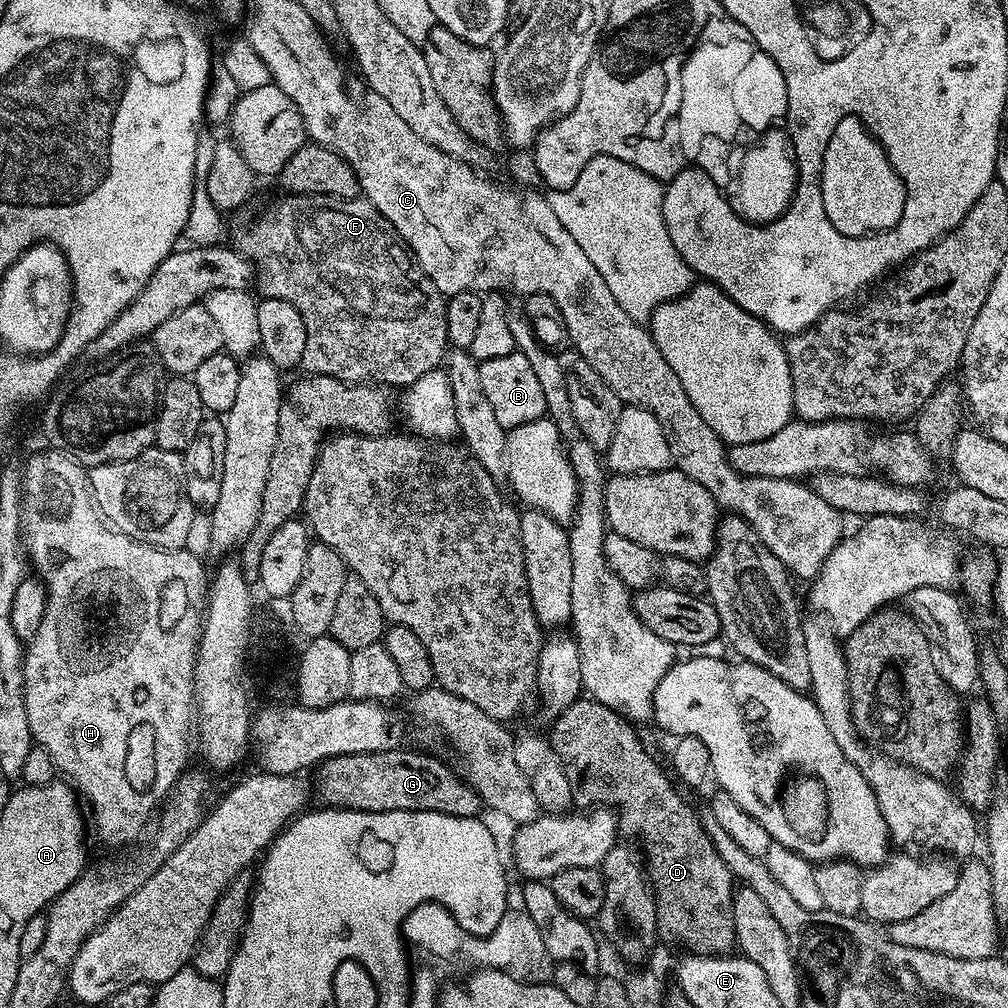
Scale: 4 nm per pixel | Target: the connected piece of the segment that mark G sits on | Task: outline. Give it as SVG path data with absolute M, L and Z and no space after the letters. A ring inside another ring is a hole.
M395 748L390 751L378 751L378 752L367 752L366 754L350 754L349 756L335 756L329 760L324 761L323 764L319 765L318 773L320 772L320 781L314 784L314 792L321 796L323 803L329 808L349 808L355 812L393 812L394 810L406 810L411 812L434 812L434 813L446 813L451 816L458 817L477 817L482 810L483 802L479 795L469 784L464 781L459 775L458 777L454 774L453 770L446 766L442 761L416 752L414 750L402 750L403 748Z

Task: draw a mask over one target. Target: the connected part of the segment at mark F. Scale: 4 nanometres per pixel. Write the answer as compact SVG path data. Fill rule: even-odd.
M284 194L281 200L276 200L253 224L248 224L245 228L240 228L236 232L236 241L234 241L236 251L241 252L246 259L251 260L254 265L254 284L260 287L259 295L261 297L269 296L270 298L278 298L282 302L290 302L290 306L294 306L294 310L298 310L298 314L302 314L302 322L306 324L306 348L302 350L302 358L300 359L300 368L305 373L313 376L329 376L330 378L338 378L345 380L348 384L375 384L377 386L393 386L392 384L401 384L407 386L413 384L418 378L422 378L422 374L427 372L435 372L445 363L446 353L449 351L450 345L448 335L446 334L446 298L438 290L438 286L434 286L434 282L430 282L430 278L420 269L416 263L409 247L400 239L400 235L394 230L394 226L387 218L372 205L372 201L367 198L357 198L355 200L337 200L335 196L317 196L315 194Z

